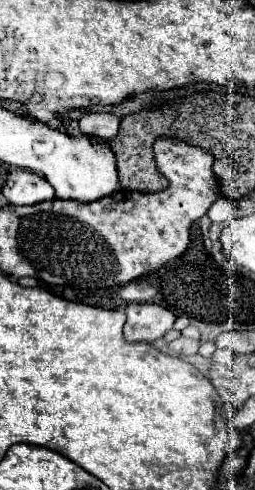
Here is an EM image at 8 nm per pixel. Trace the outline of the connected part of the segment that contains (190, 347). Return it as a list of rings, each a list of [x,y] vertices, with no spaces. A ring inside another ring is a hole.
[[[179,337],[179,339],[175,339],[175,341],[169,343],[171,351],[177,353],[177,355],[195,355],[197,349],[199,349],[199,345],[201,345],[201,341],[187,339],[187,337]]]

